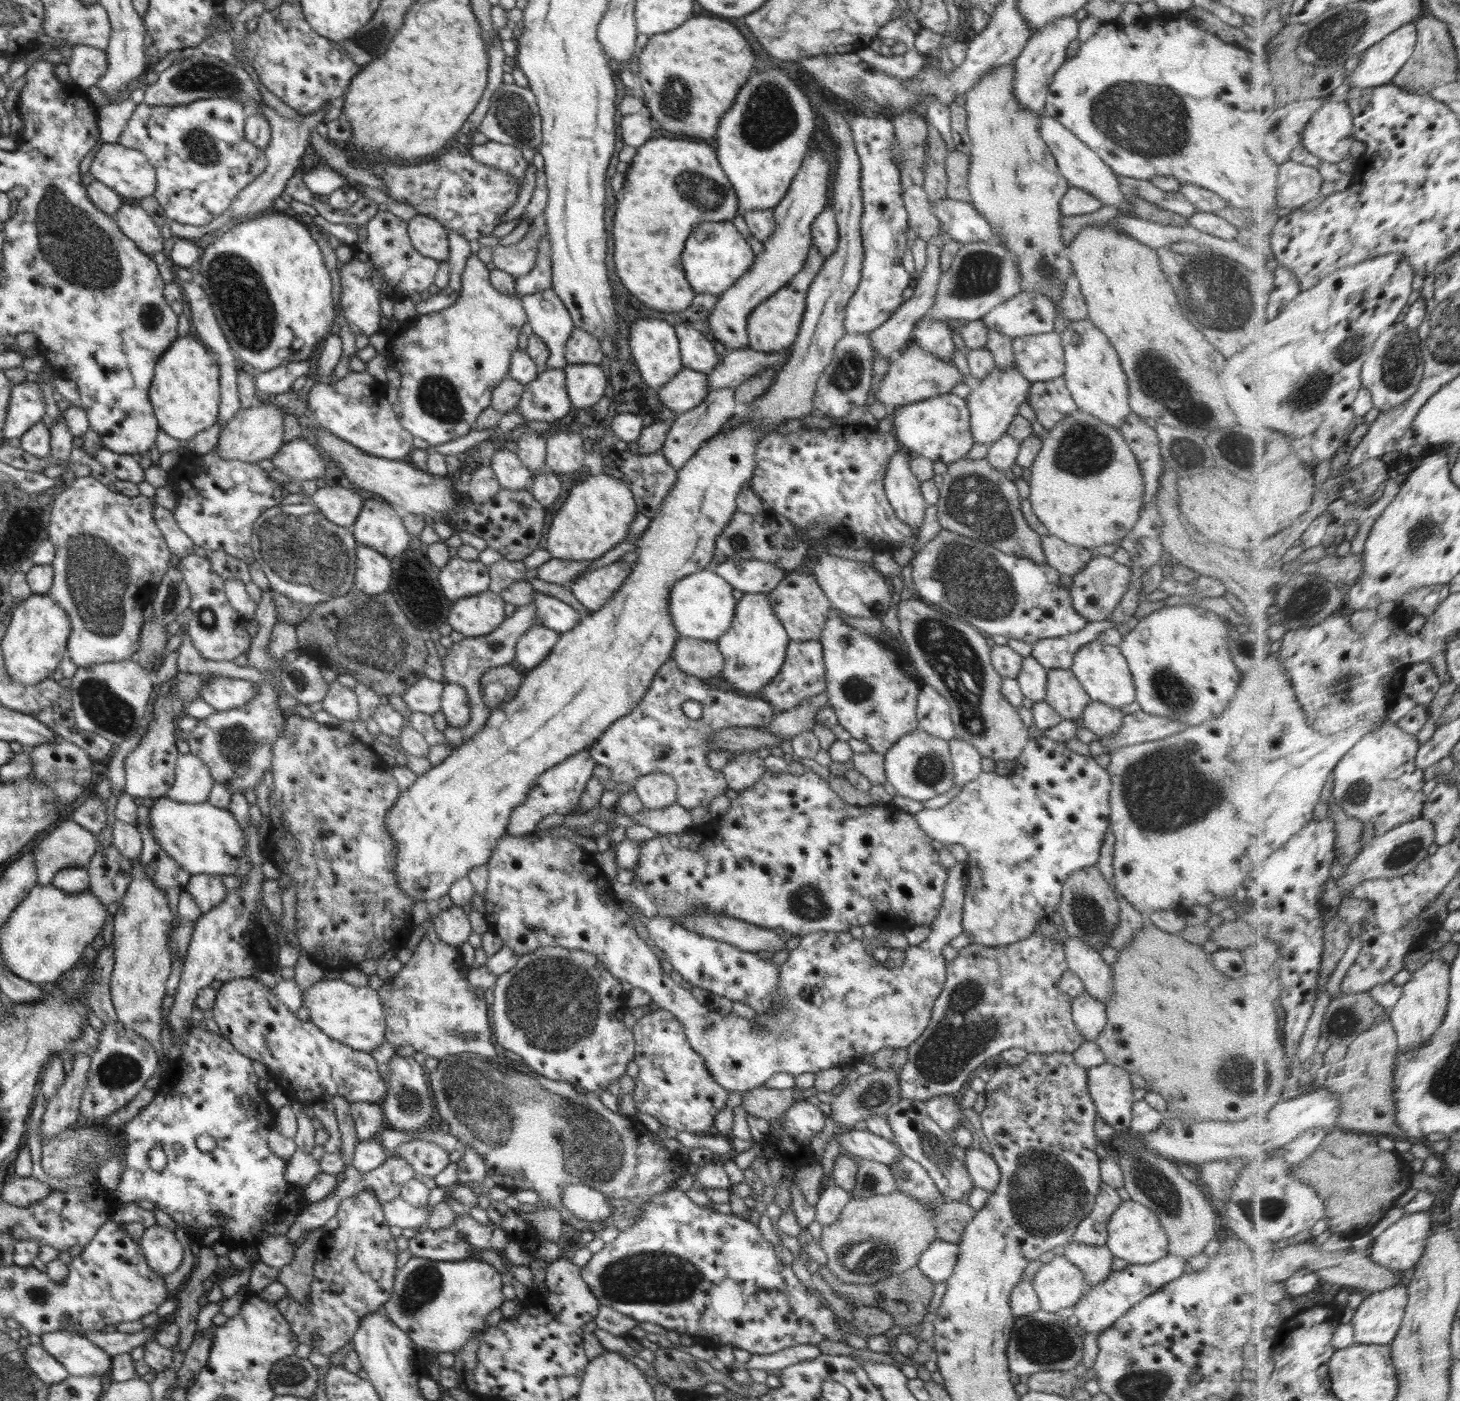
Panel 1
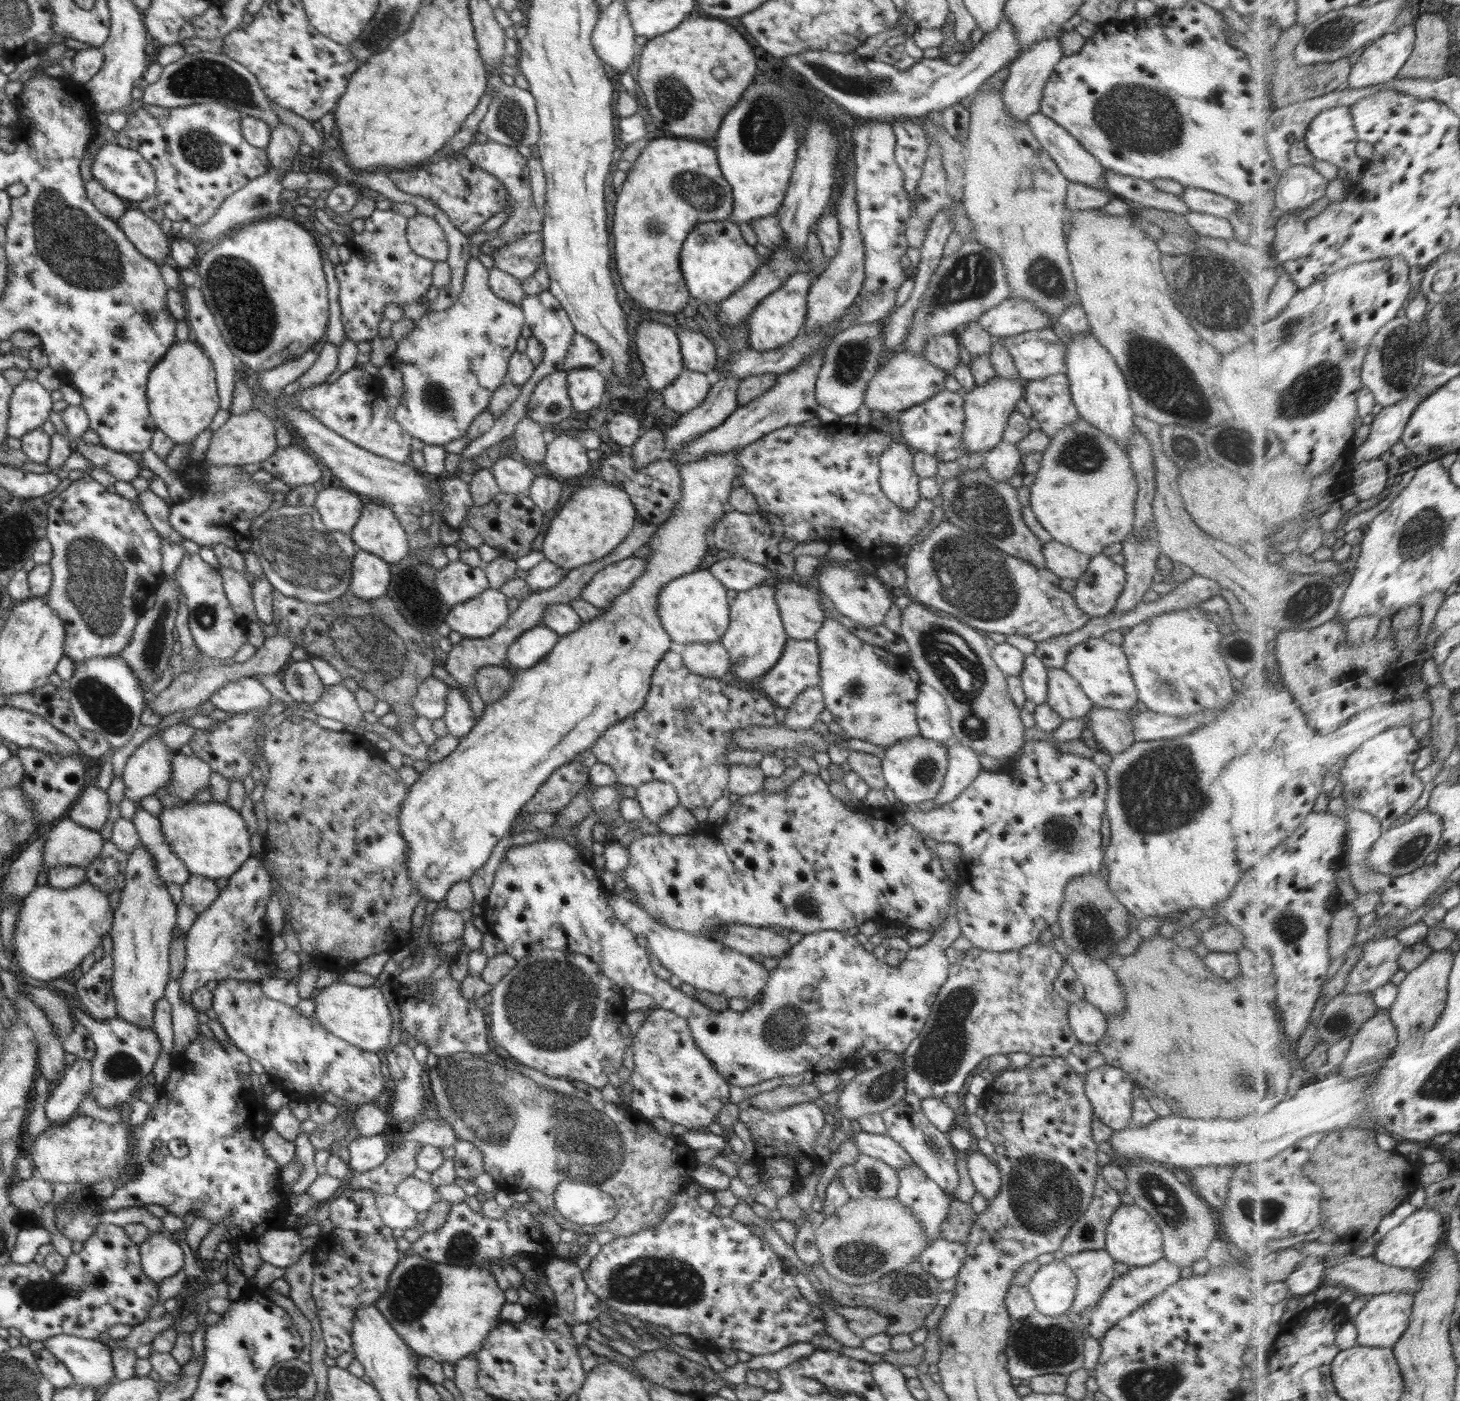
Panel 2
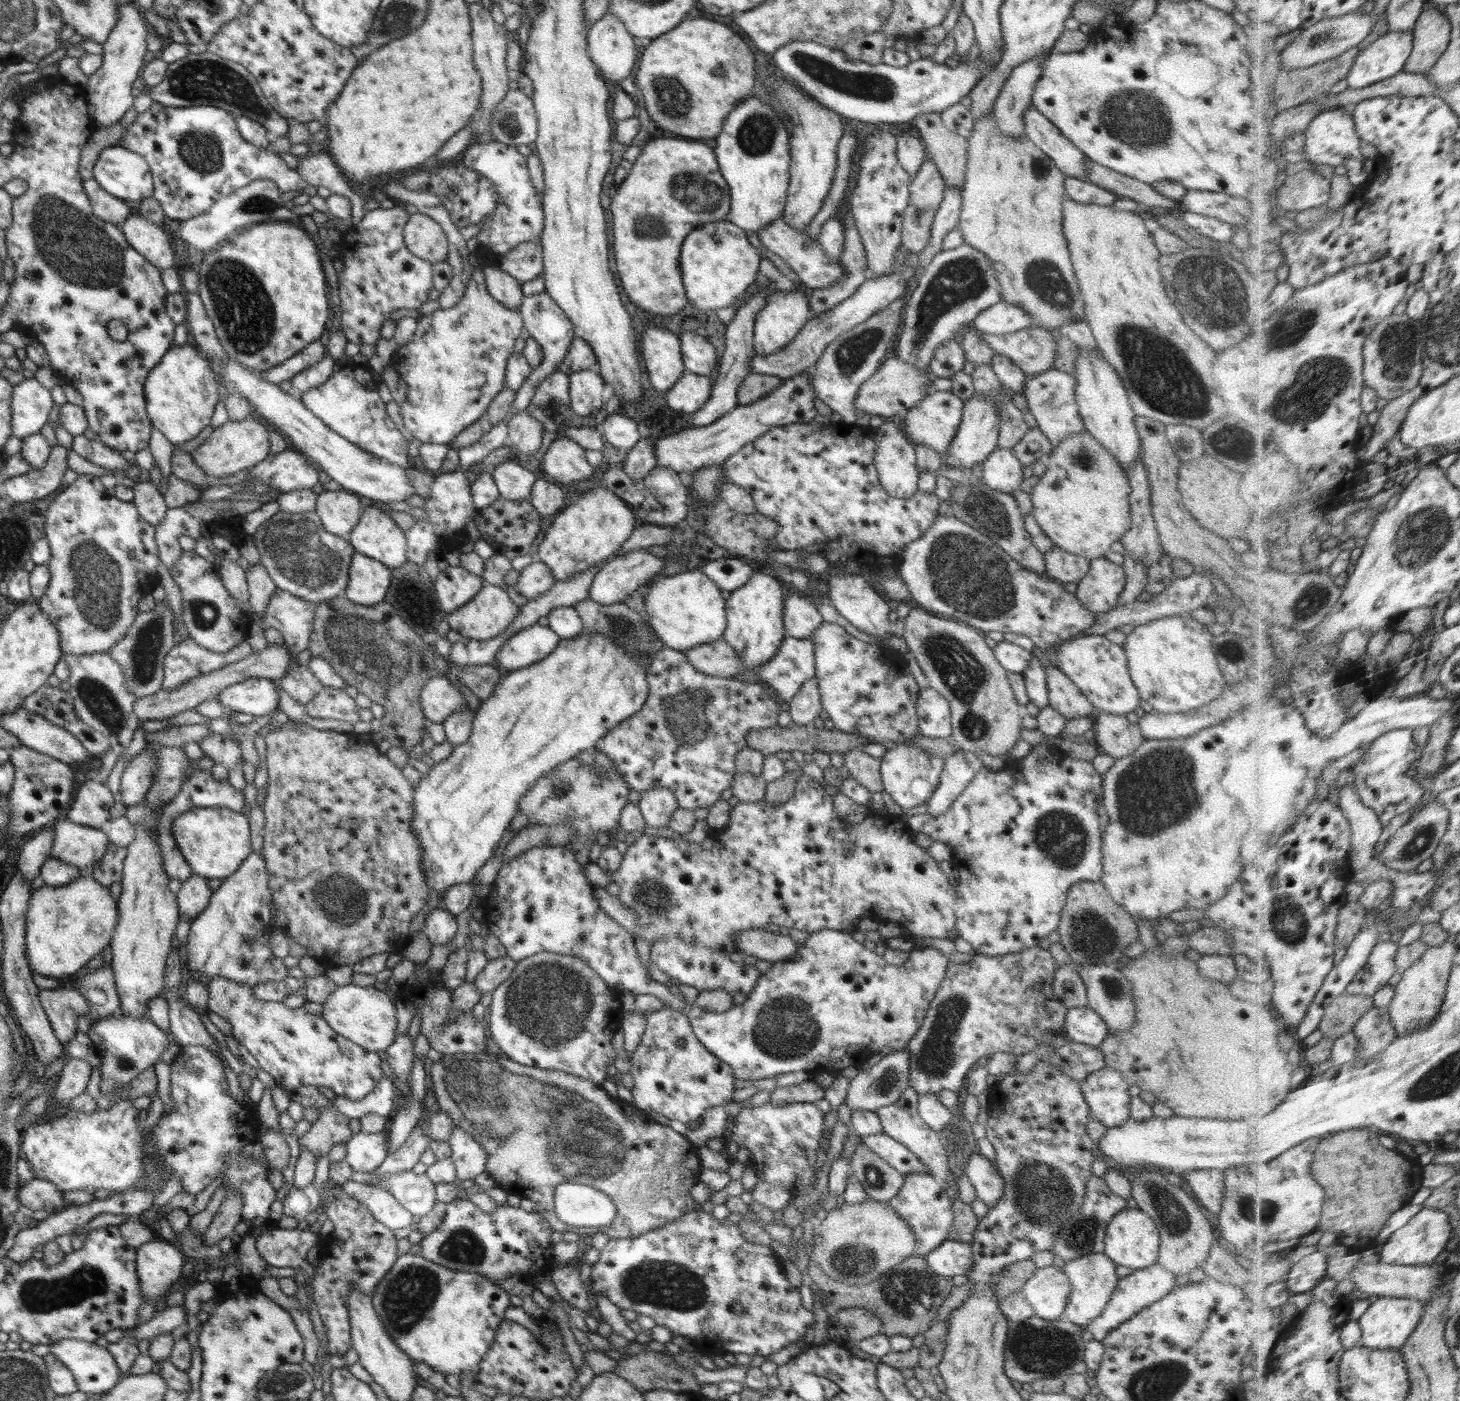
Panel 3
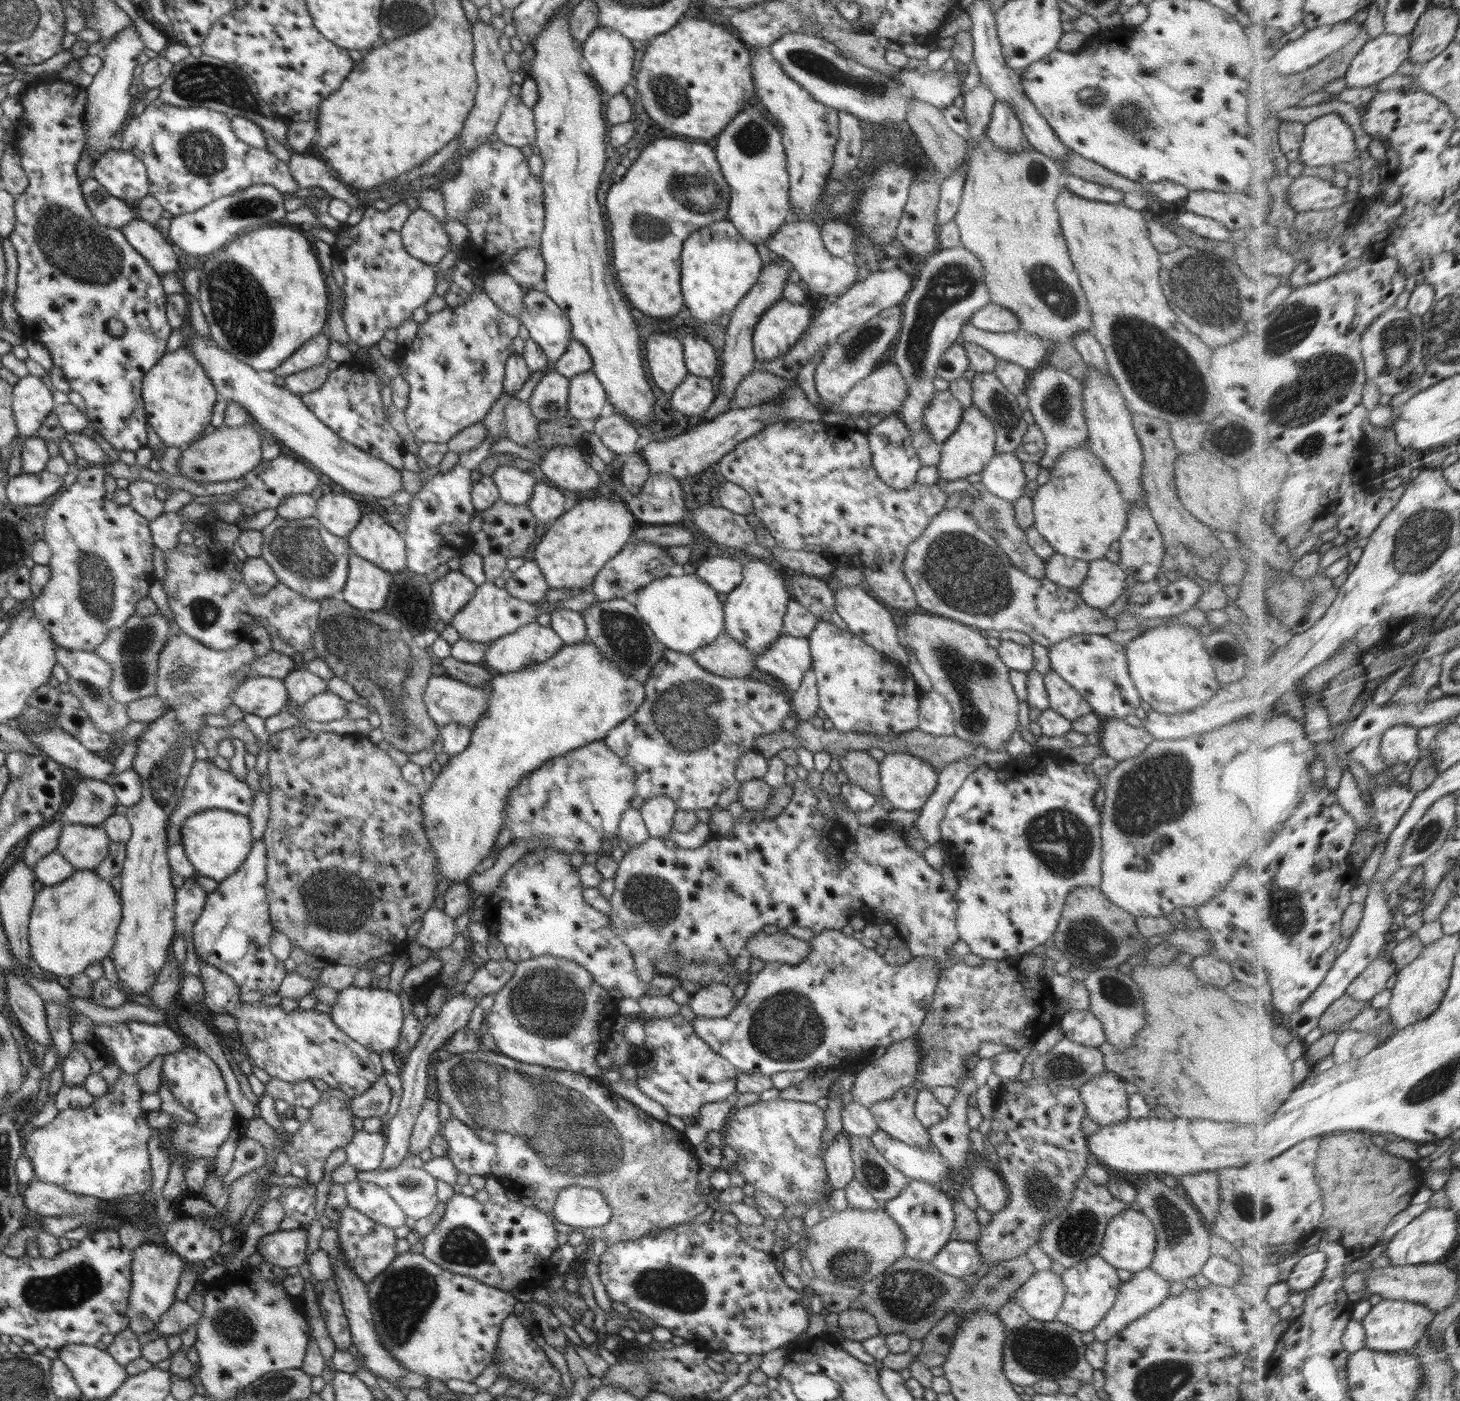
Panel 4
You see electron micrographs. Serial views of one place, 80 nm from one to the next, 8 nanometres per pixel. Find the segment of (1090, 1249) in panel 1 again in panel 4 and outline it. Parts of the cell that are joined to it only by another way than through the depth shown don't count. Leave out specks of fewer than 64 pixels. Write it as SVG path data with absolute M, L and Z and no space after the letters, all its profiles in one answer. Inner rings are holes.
M1099 1254L1081 1260L1073 1267L1065 1268L1061 1275L1065 1284L1064 1302L1056 1315L1056 1320L1082 1334L1090 1332L1116 1302L1121 1283L1116 1269Z

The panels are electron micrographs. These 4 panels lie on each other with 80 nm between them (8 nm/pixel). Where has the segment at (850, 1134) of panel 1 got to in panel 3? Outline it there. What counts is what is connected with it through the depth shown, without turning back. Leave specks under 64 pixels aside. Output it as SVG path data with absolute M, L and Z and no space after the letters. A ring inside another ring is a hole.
M884 1132L863 1136L861 1137L861 1142L874 1154L882 1158L884 1162L904 1175L910 1173L930 1175L930 1171L926 1169L926 1165L918 1161L913 1151Z

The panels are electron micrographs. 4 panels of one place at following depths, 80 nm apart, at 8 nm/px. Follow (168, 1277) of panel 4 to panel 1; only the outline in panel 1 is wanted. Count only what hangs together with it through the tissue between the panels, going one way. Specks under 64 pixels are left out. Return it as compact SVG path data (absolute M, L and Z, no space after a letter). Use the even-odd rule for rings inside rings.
M156 1223L144 1231L138 1242L148 1266L160 1276L166 1276L178 1270L184 1251L174 1231Z

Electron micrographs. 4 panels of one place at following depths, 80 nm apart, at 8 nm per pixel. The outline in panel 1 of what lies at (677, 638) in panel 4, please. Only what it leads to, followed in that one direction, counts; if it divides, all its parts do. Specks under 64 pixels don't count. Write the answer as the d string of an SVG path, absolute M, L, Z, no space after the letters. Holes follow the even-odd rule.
M706 569L685 576L682 580L677 580L670 589L669 609L678 638L690 637L716 643L720 636L730 628L734 618L737 600L734 599L732 592L734 589L729 582L715 572Z

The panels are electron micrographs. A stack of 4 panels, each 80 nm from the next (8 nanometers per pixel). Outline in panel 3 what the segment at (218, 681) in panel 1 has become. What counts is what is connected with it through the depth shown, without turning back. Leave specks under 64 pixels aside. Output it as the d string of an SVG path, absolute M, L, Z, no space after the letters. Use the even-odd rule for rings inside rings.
M249 678L224 688L217 696L222 706L229 706L237 713L262 716L278 710L278 693L274 681L268 678Z

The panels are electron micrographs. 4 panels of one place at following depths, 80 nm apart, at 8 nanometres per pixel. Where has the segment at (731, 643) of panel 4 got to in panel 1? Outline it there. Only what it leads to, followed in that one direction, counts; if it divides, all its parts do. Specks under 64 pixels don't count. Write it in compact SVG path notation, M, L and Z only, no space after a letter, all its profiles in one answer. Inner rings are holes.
M680 637L671 656L682 672L699 679L712 678L724 668L724 657L712 641Z

